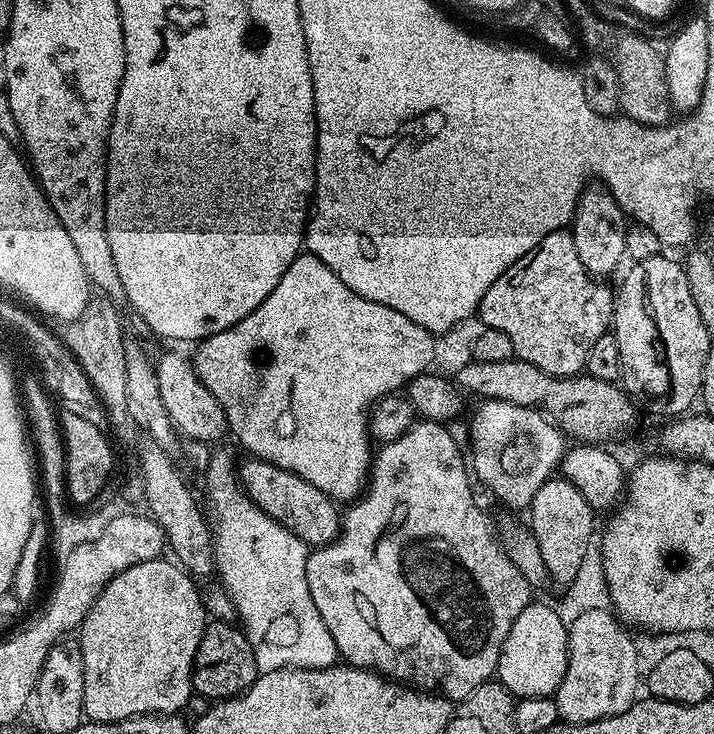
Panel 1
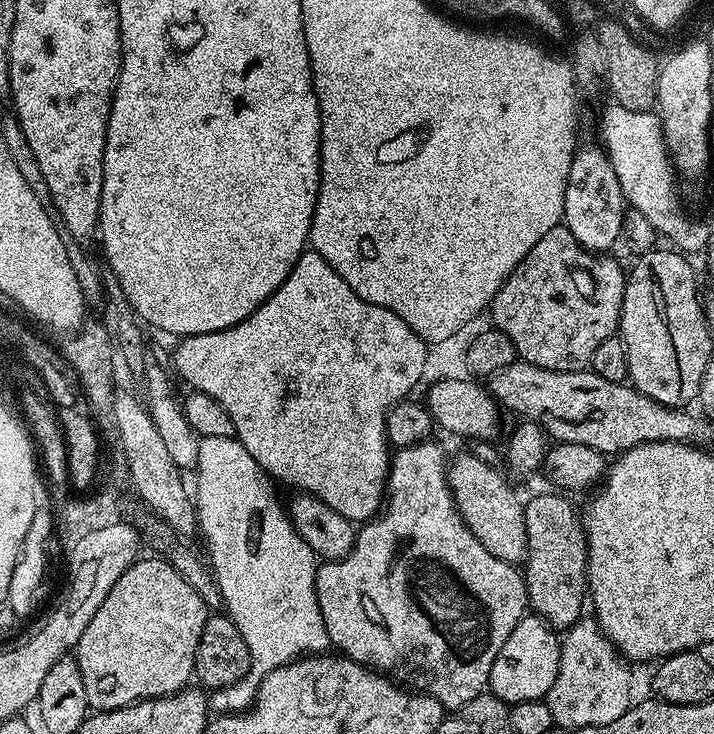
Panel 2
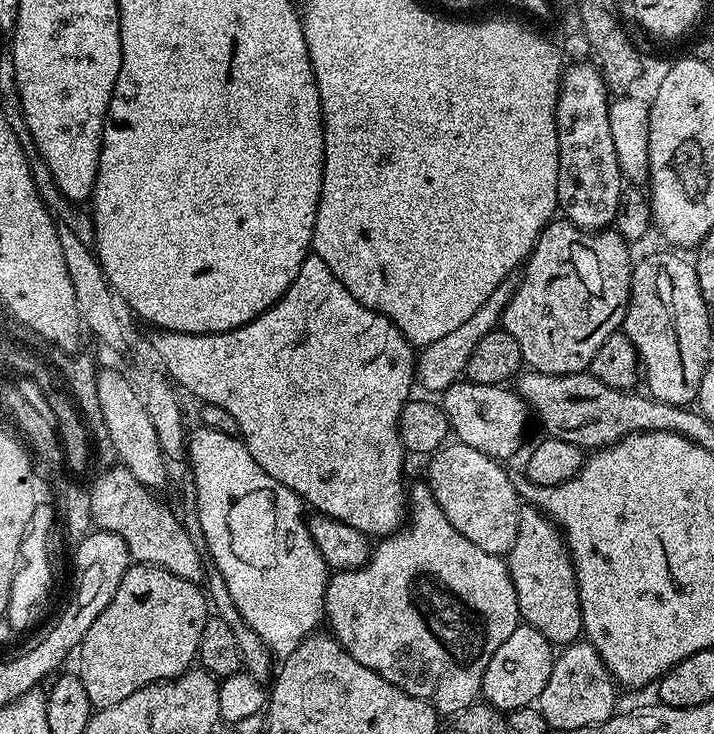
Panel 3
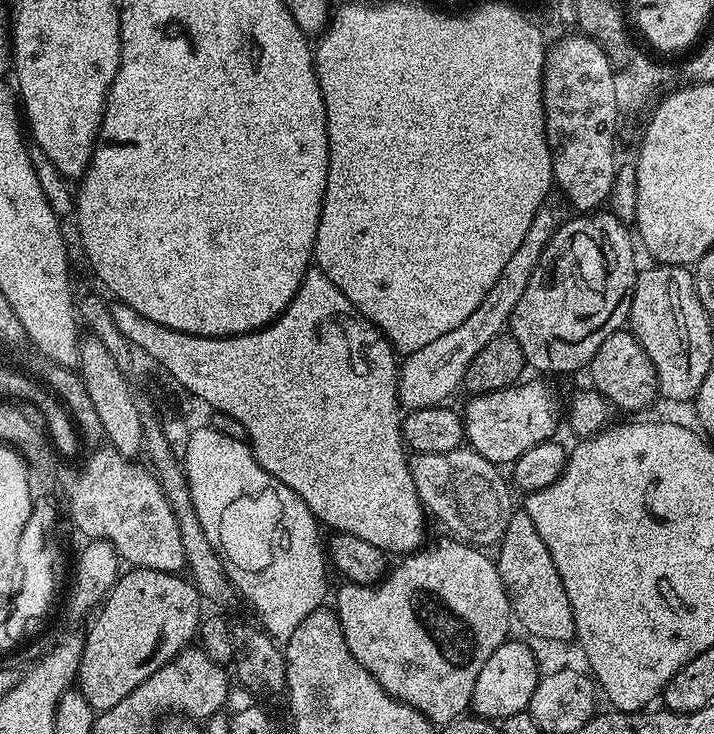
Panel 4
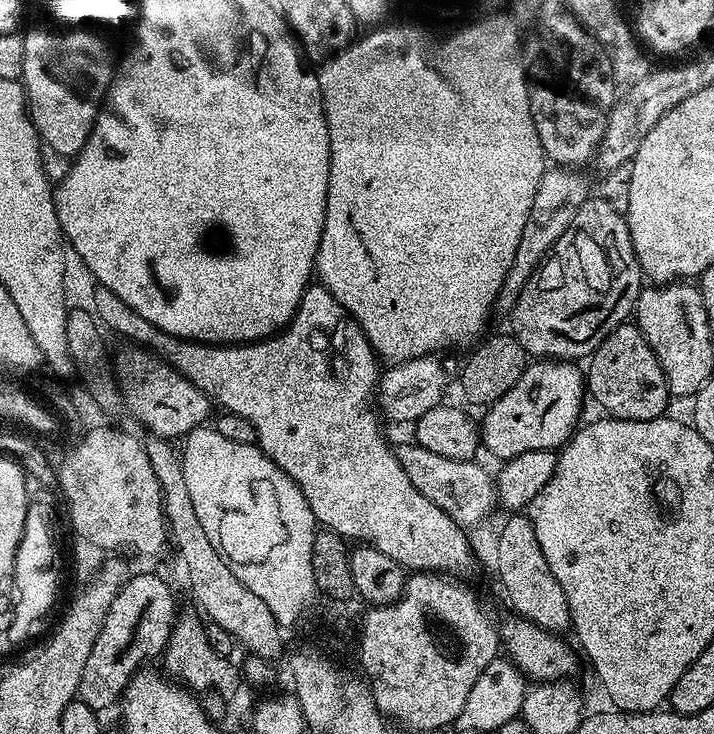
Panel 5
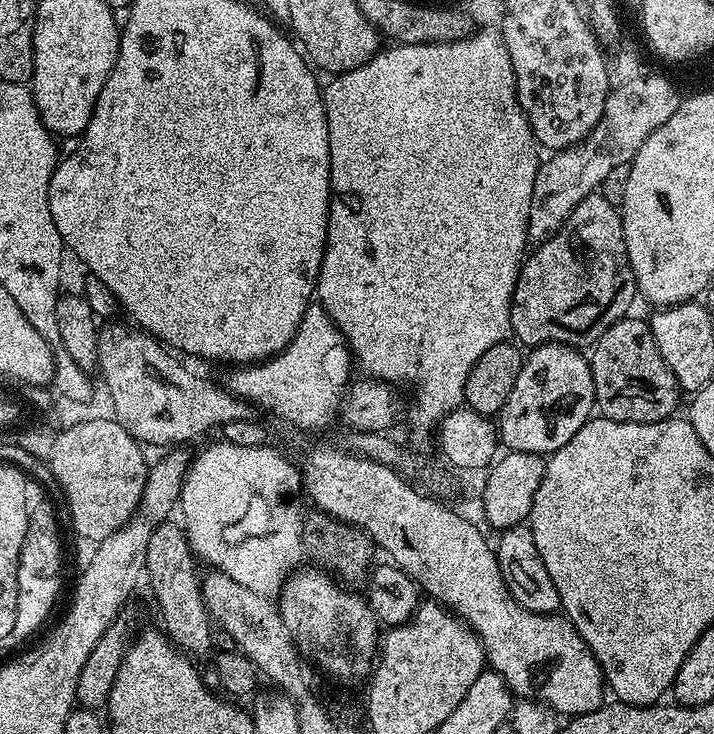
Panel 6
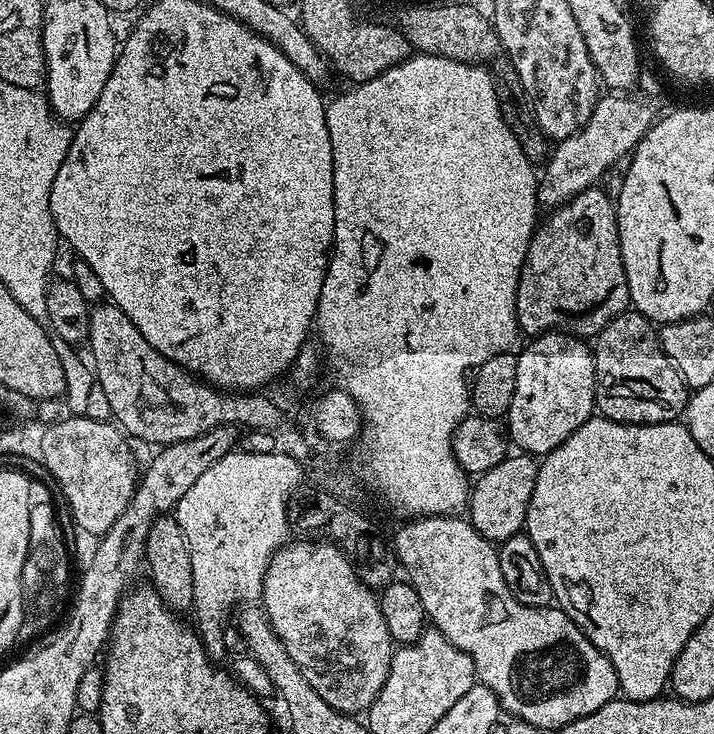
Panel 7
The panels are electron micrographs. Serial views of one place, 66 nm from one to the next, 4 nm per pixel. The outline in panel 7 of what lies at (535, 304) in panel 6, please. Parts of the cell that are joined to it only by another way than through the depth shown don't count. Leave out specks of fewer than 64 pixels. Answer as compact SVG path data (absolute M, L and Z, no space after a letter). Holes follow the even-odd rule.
M593 186L582 190L574 198L561 204L559 208L551 213L548 221L541 223L532 234L532 241L526 250L524 265L518 278L518 290L516 291L516 322L521 333L525 332L525 337L535 338L544 332L570 332L574 336L581 338L595 338L604 327L607 326L615 316L622 315L629 311L630 301L628 299L628 283L626 282L626 270L622 266L622 250L618 242L618 222L616 221L616 205L613 197L604 193L603 187Z

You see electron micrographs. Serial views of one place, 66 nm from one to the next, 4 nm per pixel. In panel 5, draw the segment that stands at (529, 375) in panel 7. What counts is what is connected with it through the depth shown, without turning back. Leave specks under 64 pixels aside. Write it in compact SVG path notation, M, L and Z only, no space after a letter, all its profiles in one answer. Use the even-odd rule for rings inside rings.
M540 358L529 363L510 390L498 402L487 405L488 413L478 424L483 451L503 462L530 450L550 452L567 444L568 437L581 423L580 407L586 401L586 376L576 368L579 367L567 360Z

